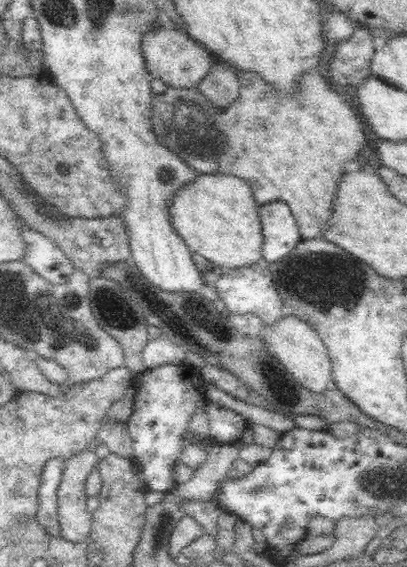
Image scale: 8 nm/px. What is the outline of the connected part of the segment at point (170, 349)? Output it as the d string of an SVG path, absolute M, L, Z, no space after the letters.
M162 334L160 338L156 340L150 340L144 350L142 350L142 360L144 360L144 366L150 370L150 368L158 368L158 366L164 366L164 364L184 364L186 360L186 352L184 348L176 346L166 334Z

